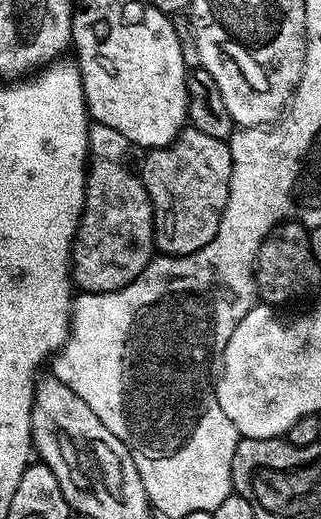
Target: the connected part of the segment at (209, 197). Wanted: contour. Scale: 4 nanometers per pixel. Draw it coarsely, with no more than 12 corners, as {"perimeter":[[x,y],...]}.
{"perimeter":[[187,126],[145,152],[154,245],[196,253],[228,205],[225,139]]}

